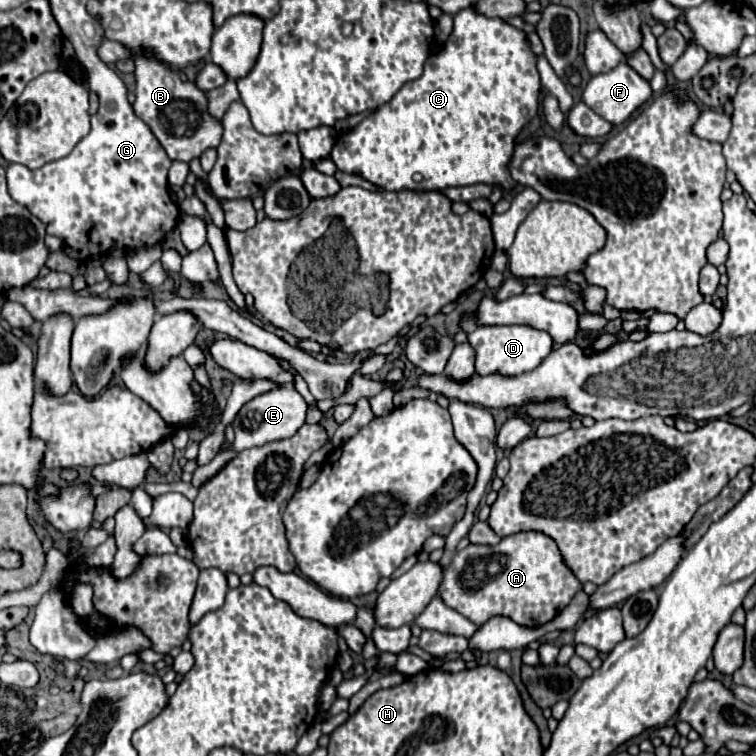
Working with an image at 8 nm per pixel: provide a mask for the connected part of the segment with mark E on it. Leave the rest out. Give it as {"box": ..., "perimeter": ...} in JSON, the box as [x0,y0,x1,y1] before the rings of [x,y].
{"box":[193,385,307,487],"perimeter":[[[285,385],[281,389],[273,389],[269,393],[263,393],[255,399],[251,399],[249,403],[245,403],[239,411],[239,417],[235,417],[233,421],[233,431],[235,431],[235,441],[233,441],[233,447],[229,449],[223,449],[217,453],[217,457],[207,463],[207,465],[201,465],[195,473],[193,473],[193,485],[195,487],[201,487],[205,481],[209,481],[211,477],[215,477],[233,457],[237,457],[241,451],[245,449],[251,449],[251,447],[261,447],[269,441],[283,441],[283,439],[289,439],[293,437],[299,427],[305,423],[305,415],[307,415],[307,403],[305,399],[297,393],[297,389],[293,385]]]}

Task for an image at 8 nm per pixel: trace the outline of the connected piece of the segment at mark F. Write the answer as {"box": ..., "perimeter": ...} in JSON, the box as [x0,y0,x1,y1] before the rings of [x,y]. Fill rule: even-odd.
{"box":[583,61,653,125],"perimeter":[[[621,61],[615,69],[591,77],[583,91],[583,101],[603,119],[607,119],[613,125],[621,125],[625,119],[631,117],[635,109],[639,109],[649,97],[653,95],[651,85],[647,79],[643,79],[635,69],[631,69],[625,61]]]}

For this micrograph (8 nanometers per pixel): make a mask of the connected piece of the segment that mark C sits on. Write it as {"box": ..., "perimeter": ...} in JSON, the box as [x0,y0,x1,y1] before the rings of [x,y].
{"box":[331,7,541,191],"perimeter":[[[467,7],[467,9],[461,9],[453,19],[455,19],[453,33],[445,41],[443,49],[437,55],[431,55],[425,61],[423,75],[417,81],[409,81],[409,85],[403,85],[403,89],[389,103],[381,105],[377,111],[367,115],[355,129],[351,129],[349,133],[345,133],[337,139],[337,143],[331,151],[331,159],[333,159],[333,163],[337,165],[339,171],[345,171],[345,173],[351,173],[351,175],[361,175],[363,179],[367,179],[369,183],[373,183],[375,187],[381,187],[385,191],[403,191],[403,189],[415,191],[417,183],[415,183],[413,177],[417,173],[423,175],[423,191],[445,191],[447,187],[465,187],[465,185],[475,185],[475,183],[501,185],[505,189],[511,189],[515,185],[515,181],[509,175],[509,163],[511,163],[511,157],[513,157],[513,151],[515,151],[515,139],[523,131],[523,127],[539,111],[541,79],[539,79],[539,71],[537,71],[537,57],[531,51],[531,45],[527,41],[527,33],[509,25],[507,21],[503,21],[499,17],[485,17],[475,7]]]}

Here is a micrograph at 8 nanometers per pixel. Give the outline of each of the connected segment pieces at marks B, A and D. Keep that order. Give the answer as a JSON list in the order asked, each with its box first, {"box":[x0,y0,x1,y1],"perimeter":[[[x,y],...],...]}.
[{"box":[133,53,223,163],"perimeter":[[[145,53],[135,55],[135,103],[133,111],[143,119],[151,133],[157,137],[169,159],[189,163],[195,157],[201,157],[207,149],[217,149],[223,137],[221,121],[209,113],[207,93],[201,91],[195,83],[183,81],[177,71],[173,71],[163,61],[147,57]]]},{"box":[439,531,581,627],"perimeter":[[[521,531],[503,537],[497,545],[467,545],[455,553],[443,571],[439,595],[475,625],[501,615],[521,627],[541,627],[555,619],[581,589],[581,581],[565,565],[557,543],[549,535]]]},{"box":[467,325,553,373],"perimeter":[[[509,325],[509,327],[477,327],[467,335],[467,341],[477,353],[475,371],[477,373],[527,373],[533,371],[553,349],[553,339],[547,331],[533,329],[529,325]]]}]

